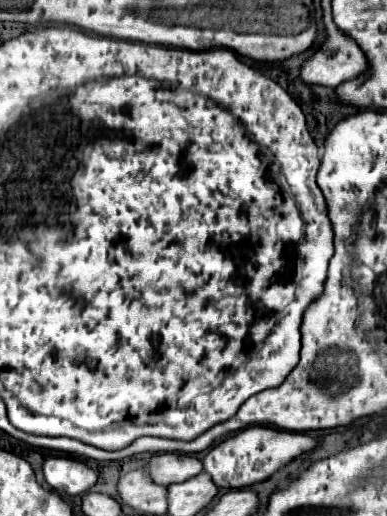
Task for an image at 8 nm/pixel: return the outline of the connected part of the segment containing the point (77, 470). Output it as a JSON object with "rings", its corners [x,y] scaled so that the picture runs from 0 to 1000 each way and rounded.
{"rings":[[[121,888],[111,922],[137,950],[183,961],[220,957],[251,934],[251,919],[194,888]]]}

